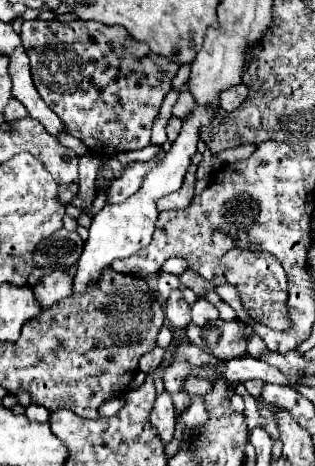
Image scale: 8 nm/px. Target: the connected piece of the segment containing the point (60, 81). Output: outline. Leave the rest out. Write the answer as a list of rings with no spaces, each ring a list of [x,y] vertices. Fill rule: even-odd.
[[[30,20],[22,24],[22,42],[30,58],[32,78],[38,94],[64,122],[66,132],[82,140],[88,150],[100,158],[116,156],[120,152],[140,150],[150,144],[152,122],[156,120],[164,96],[172,90],[172,78],[178,64],[154,54],[146,44],[134,42],[120,26],[106,26],[102,22],[58,22],[58,20]]]

